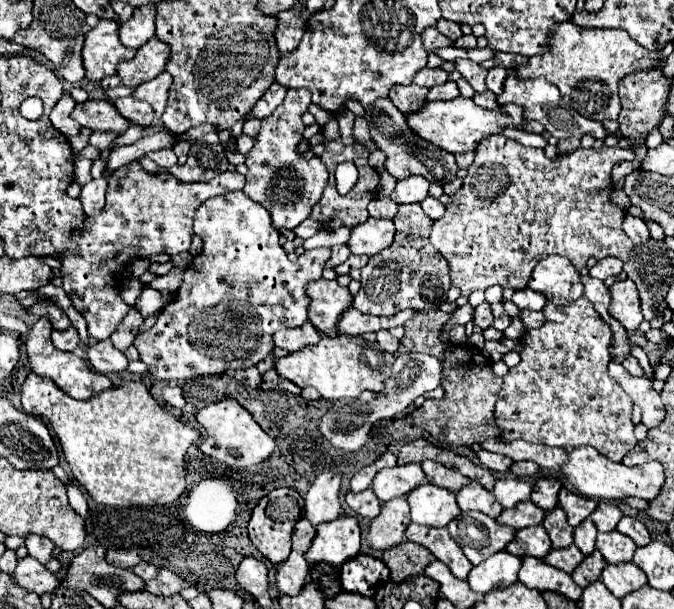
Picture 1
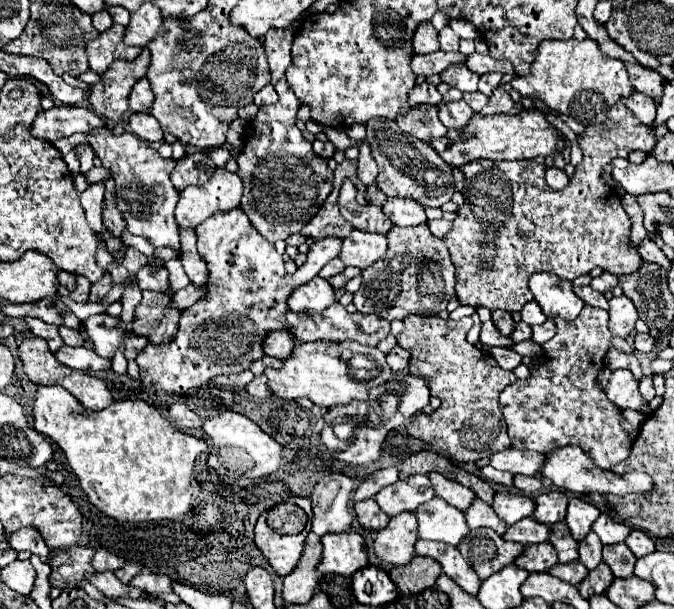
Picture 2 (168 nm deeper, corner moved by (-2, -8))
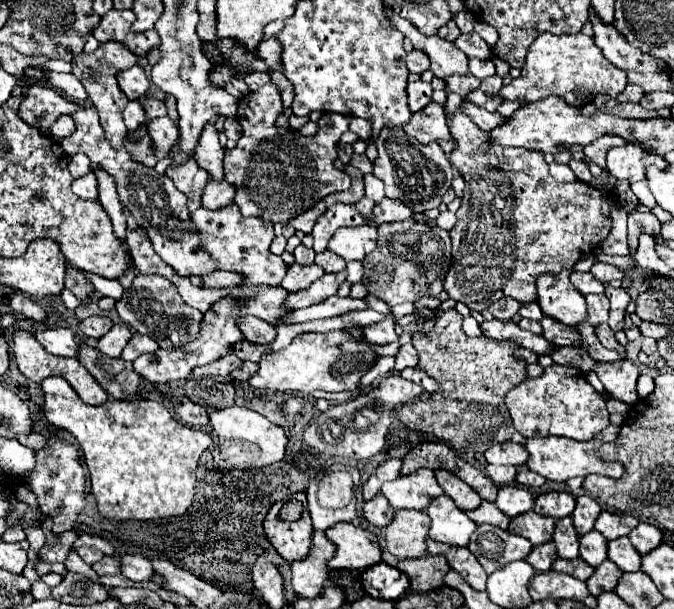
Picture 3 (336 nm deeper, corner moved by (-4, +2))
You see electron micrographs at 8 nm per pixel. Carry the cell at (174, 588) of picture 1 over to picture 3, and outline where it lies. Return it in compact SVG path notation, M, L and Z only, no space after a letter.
M126 554L126 556L120 556L122 558L122 574L130 580L136 580L136 582L146 582L154 576L154 570L152 570L152 562L146 560L144 556L140 554Z

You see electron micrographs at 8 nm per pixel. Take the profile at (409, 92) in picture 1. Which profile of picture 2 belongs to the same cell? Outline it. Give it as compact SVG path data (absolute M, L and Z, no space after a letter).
M438 106L412 108L408 114L400 116L396 122L404 134L416 136L418 140L424 140L428 144L434 138L440 138L448 132L448 128L444 128L444 124L438 120Z

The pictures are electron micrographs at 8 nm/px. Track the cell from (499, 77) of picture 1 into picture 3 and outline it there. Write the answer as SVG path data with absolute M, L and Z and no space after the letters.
M476 58L470 60L470 74L474 74L476 78L486 78L486 76L494 76L496 74L496 68L494 68L494 62L478 62Z

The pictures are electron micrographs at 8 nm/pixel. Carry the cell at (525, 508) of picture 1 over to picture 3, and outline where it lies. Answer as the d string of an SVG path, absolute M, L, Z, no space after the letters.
M528 510L526 514L516 516L510 522L508 528L510 534L518 534L528 538L534 546L544 544L548 540L552 540L552 532L554 532L554 518L546 518L546 516L538 516L534 514L534 510Z

